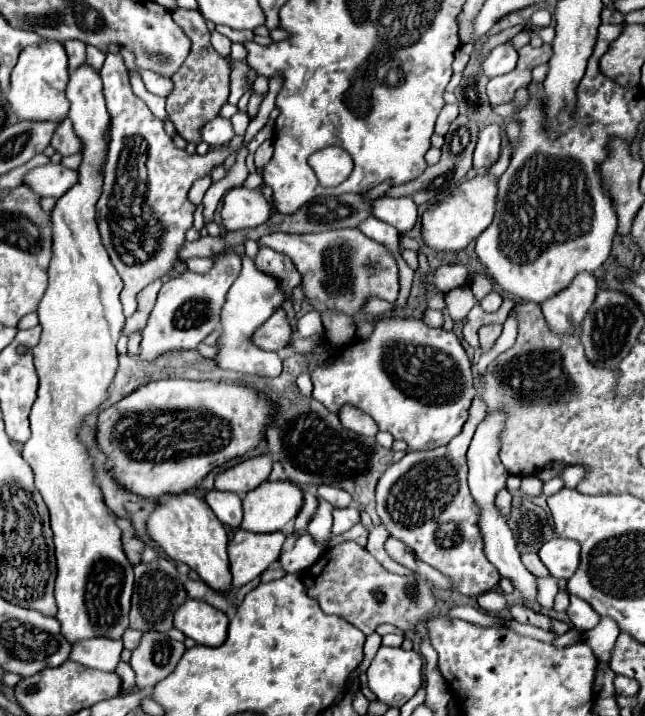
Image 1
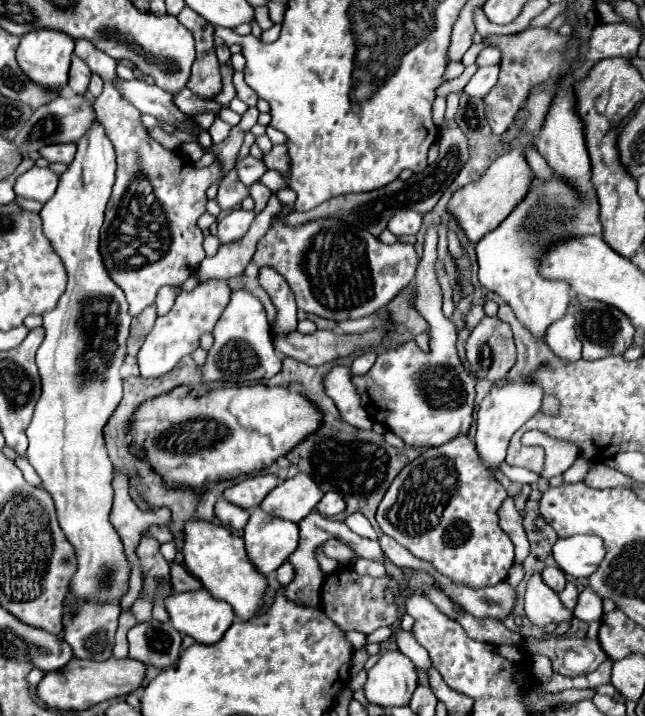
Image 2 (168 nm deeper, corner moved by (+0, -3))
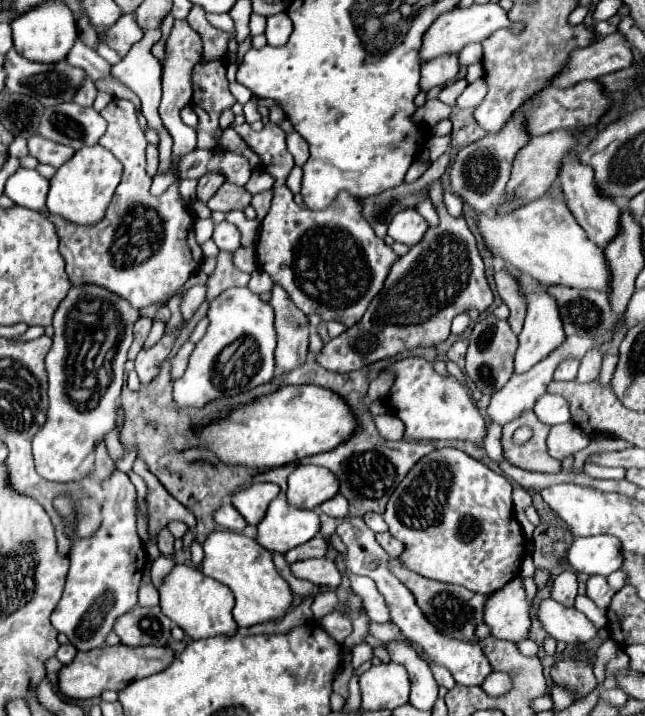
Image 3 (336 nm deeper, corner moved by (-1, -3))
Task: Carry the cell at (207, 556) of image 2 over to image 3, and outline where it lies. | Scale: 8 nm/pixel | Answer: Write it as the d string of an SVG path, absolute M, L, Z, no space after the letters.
M215 531L203 543L203 551L205 559L201 571L233 591L235 595L233 619L239 627L245 629L257 623L277 621L285 617L293 603L293 591L289 583L281 577L281 573L275 569L271 553L263 549L255 539L249 539L233 531Z

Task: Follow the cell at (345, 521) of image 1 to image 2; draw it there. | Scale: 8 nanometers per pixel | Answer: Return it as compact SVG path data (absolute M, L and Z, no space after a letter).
M352 513L352 515L348 515L348 517L344 519L344 523L346 523L354 533L358 533L358 535L362 535L362 537L378 539L378 533L376 533L374 527L370 525L370 521L368 521L364 515L360 515L360 513Z

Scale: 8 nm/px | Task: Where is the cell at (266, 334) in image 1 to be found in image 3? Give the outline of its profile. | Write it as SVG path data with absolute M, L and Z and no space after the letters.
M443 203L435 209L439 213L439 225L429 227L425 237L405 257L393 263L383 289L375 295L363 319L323 347L317 355L319 365L335 373L349 373L403 351L437 347L451 335L455 315L469 309L481 313L491 307L493 293L485 279L483 259L465 219L451 217Z

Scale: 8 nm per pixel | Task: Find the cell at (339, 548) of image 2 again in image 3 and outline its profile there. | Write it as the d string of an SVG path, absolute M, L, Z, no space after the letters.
M315 537L299 547L293 547L285 553L285 561L291 565L295 561L303 561L303 559L311 559L311 557L325 557L327 553L327 543L323 537Z

